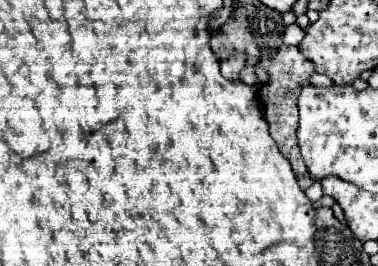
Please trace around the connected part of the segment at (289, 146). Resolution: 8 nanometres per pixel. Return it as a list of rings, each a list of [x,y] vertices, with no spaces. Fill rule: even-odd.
[[[285,45],[275,53],[275,57],[267,59],[267,61],[259,61],[259,65],[269,71],[269,77],[271,77],[269,83],[257,85],[255,67],[245,67],[243,73],[241,73],[241,81],[257,89],[259,101],[265,107],[265,117],[267,117],[267,123],[269,123],[269,133],[275,139],[275,143],[277,143],[279,151],[283,153],[283,157],[291,163],[293,173],[295,175],[307,175],[307,167],[305,167],[305,161],[303,161],[301,153],[299,153],[297,137],[295,137],[295,129],[297,129],[297,121],[299,121],[299,115],[297,115],[297,95],[299,95],[299,89],[303,85],[307,85],[307,79],[315,73],[315,69],[303,57],[303,53],[297,47],[285,47]]]

